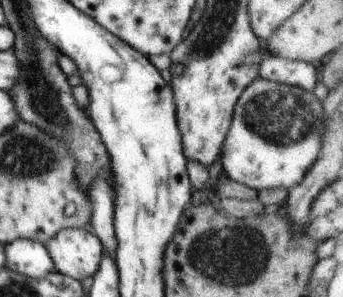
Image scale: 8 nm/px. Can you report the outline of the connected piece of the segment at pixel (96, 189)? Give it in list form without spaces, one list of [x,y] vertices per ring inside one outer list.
[[[94,178],[88,194],[93,206],[89,229],[102,242],[104,252],[108,252],[112,258],[115,258],[117,240],[113,225],[114,202],[112,200],[114,198],[112,198],[112,192],[102,178],[98,178],[98,180]]]

